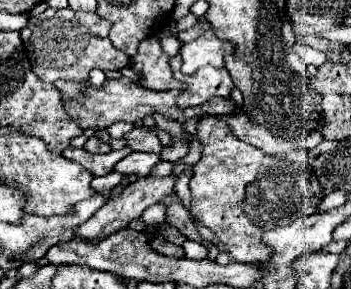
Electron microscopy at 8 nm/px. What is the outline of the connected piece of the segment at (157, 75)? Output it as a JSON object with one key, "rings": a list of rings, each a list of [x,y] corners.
{"rings":[[[156,36],[146,38],[138,46],[138,54],[130,60],[130,66],[120,70],[122,76],[148,90],[184,90],[186,84],[172,76],[168,56]]]}

